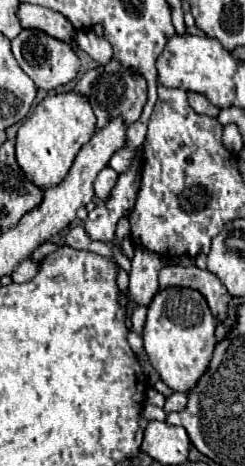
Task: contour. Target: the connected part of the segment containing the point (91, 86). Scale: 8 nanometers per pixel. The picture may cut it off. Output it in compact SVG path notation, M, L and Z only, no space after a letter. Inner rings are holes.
M110 60L106 66L98 66L94 70L88 70L78 84L74 86L74 92L88 98L94 114L96 114L96 130L104 128L110 120L122 118L126 126L136 122L142 114L142 108L146 104L146 80L140 74L134 74L130 68L122 66L118 60Z

